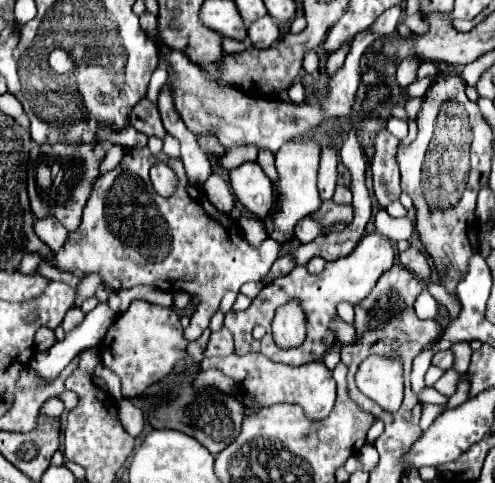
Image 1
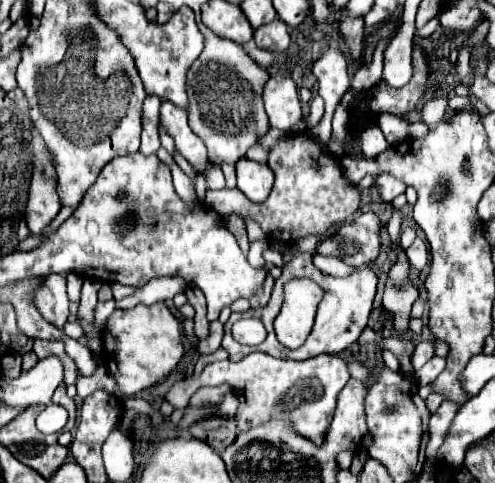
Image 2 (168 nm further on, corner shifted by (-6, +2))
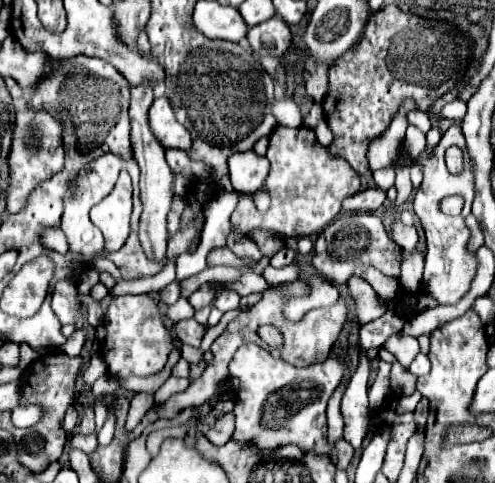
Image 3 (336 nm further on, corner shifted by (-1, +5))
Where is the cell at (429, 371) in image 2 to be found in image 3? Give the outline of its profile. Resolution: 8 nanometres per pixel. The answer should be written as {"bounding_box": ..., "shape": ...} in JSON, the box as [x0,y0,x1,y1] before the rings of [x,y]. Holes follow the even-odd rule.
{"bounding_box":[409,353,431,375],"shape":[[[419,353],[417,357],[415,357],[415,361],[409,365],[409,371],[413,373],[413,375],[427,375],[429,371],[431,371],[431,361],[429,361],[429,357],[427,355],[423,355],[423,353]]]}

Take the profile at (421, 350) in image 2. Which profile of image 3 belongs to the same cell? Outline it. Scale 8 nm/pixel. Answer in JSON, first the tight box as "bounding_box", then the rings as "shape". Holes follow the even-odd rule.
{"bounding_box":[385,333,419,367],"shape":[[[397,333],[397,335],[389,337],[389,341],[385,343],[385,349],[391,351],[403,367],[409,367],[411,361],[419,353],[419,343],[417,343],[415,337],[403,337],[403,335]]]}

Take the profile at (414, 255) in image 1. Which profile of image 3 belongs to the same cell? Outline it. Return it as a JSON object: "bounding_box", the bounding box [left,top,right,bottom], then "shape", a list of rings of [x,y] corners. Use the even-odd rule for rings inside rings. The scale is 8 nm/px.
{"bounding_box":[393,219,417,253],"shape":[[[399,219],[393,221],[393,241],[405,251],[405,253],[413,253],[417,247],[417,231],[415,227],[405,227]]]}

